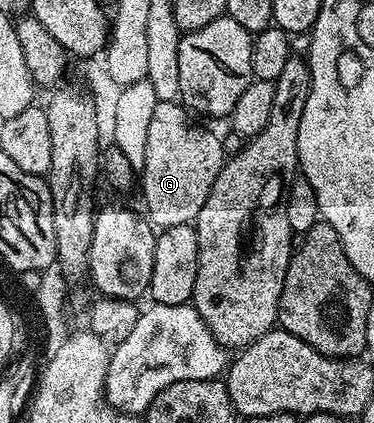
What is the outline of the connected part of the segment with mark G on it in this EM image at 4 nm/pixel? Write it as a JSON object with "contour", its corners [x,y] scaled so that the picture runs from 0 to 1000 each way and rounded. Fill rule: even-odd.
{"contour":[[[473,236],[422,239],[417,262],[406,262],[406,291],[396,291],[396,338],[385,355],[385,395],[374,402],[374,447],[380,437],[380,466],[390,473],[388,511],[425,544],[527,522],[535,489],[545,489],[545,470],[556,470],[556,452],[567,452],[567,433],[578,433],[578,414],[588,414],[610,369],[596,350],[596,326],[527,296],[516,281],[511,260]]]}

